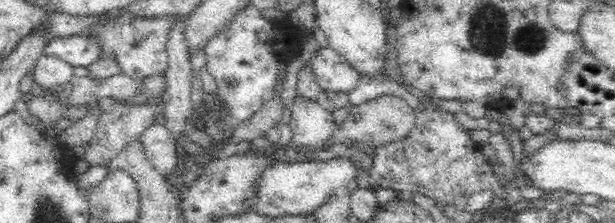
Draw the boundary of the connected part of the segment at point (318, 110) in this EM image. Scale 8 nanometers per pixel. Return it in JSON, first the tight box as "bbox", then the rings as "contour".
{"bbox":[289,90,339,147],"contour":[[[297,90],[290,107],[289,126],[295,133],[292,145],[296,147],[317,146],[333,134],[339,124],[327,107],[319,104]]]}

